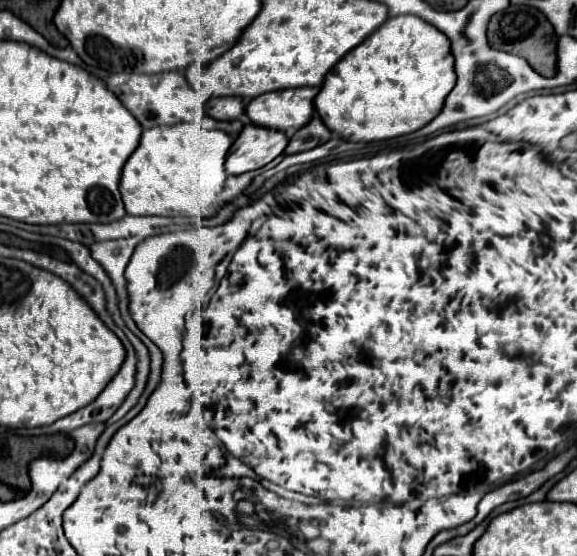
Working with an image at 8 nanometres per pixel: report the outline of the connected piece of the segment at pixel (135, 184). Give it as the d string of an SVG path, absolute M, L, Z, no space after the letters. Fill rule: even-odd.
M192 122L176 126L156 126L144 130L138 148L126 160L120 180L120 192L126 212L132 216L198 216L210 218L218 212L218 194L226 184L226 154L232 146L232 136L224 130L204 130Z

